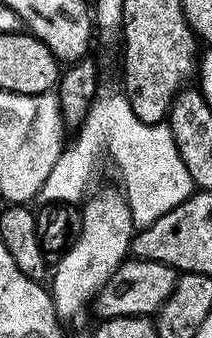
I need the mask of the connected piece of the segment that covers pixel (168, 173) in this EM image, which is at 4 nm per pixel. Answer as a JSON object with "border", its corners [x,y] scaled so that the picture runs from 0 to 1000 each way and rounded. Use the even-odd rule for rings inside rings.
{"border":[[[580,278],[552,284],[552,296],[472,290],[434,308],[429,334],[368,379],[377,405],[358,426],[297,441],[179,580],[189,592],[226,592],[208,598],[297,609],[340,609],[354,592],[392,595],[420,565],[415,541],[434,533],[472,435],[495,426],[533,479],[566,494],[566,521],[585,530],[575,565],[623,612],[627,666],[693,669],[906,577],[915,547],[825,438],[802,379],[774,367],[651,361],[651,349],[632,349],[632,325],[613,325],[604,287]]]}

